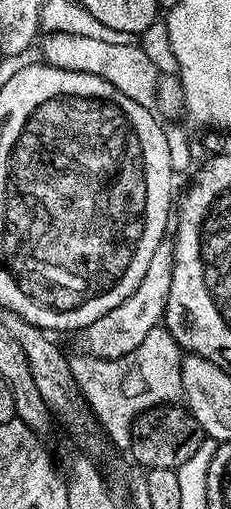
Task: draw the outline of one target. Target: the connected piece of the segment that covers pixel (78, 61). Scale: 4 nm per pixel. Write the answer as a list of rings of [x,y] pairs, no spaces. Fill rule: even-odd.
[[[45,34],[39,49],[42,59],[57,69],[73,70],[75,73],[93,74],[116,86],[127,98],[149,109],[156,107],[159,74],[152,58],[133,42],[126,45],[98,41],[97,38],[80,37],[78,34]]]

